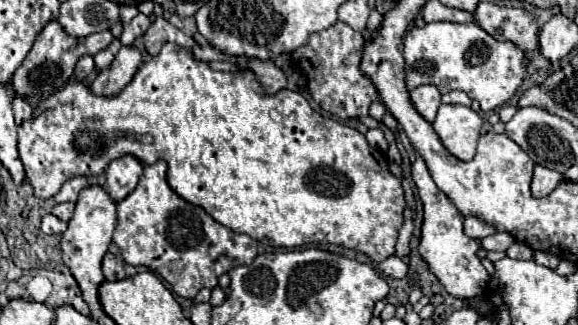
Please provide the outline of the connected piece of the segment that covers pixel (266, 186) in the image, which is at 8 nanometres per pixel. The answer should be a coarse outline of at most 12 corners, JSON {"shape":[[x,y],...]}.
{"shape":[[166,43],[18,129],[40,199],[130,153],[260,243],[394,255],[386,153]]}

